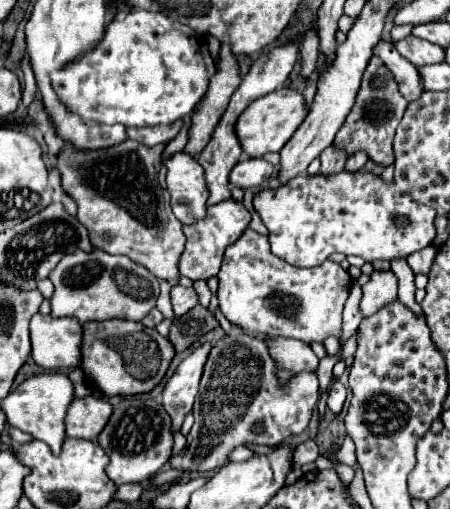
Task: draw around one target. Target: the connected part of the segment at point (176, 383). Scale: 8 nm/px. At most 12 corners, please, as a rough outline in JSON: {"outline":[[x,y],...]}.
{"outline":[[211,346],[187,356],[163,388],[161,402],[179,432],[193,408]]}

